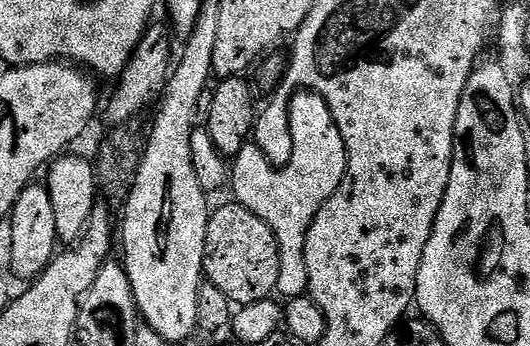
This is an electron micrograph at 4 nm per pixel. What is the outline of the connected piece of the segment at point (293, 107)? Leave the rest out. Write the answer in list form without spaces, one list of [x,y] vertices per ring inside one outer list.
[[[312,92],[294,93],[289,104],[289,127],[293,137],[293,155],[289,157],[286,166],[273,165],[255,144],[246,144],[231,160],[232,197],[243,208],[255,212],[255,216],[259,216],[259,220],[263,220],[263,224],[267,224],[267,228],[275,232],[275,240],[279,244],[279,284],[276,293],[282,294],[282,299],[285,300],[303,298],[309,293],[307,232],[325,201],[336,192],[347,173],[345,141],[323,96]]]

